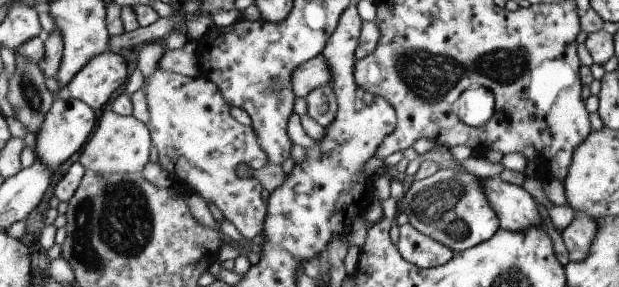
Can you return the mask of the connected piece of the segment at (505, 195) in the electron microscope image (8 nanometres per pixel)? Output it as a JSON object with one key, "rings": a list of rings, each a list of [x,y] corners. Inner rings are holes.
{"rings":[[[501,177],[482,178],[490,204],[498,213],[501,227],[523,232],[542,225],[537,200],[522,186],[503,181]]]}

